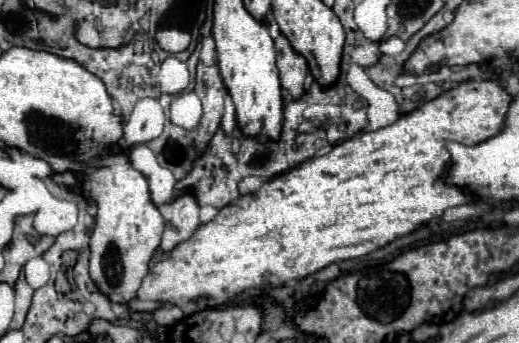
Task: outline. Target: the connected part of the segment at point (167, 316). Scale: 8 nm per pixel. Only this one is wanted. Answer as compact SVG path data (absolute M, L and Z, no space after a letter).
M171 306L169 308L158 308L158 310L154 310L152 316L154 316L154 320L158 325L171 327L177 321L182 320L182 318L185 317L185 314L180 310L180 308Z

